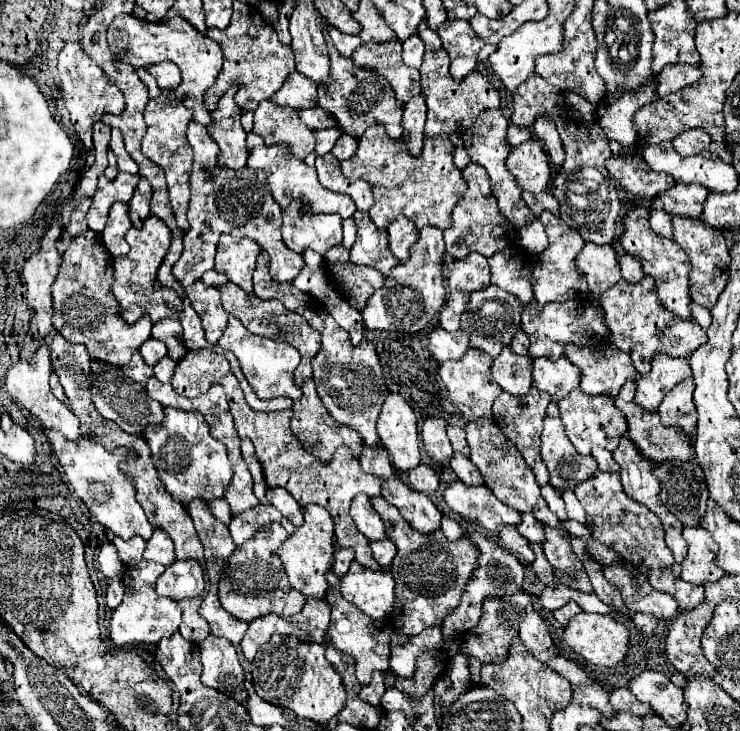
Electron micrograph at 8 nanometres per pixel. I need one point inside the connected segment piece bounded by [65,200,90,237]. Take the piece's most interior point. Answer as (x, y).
(77, 225)

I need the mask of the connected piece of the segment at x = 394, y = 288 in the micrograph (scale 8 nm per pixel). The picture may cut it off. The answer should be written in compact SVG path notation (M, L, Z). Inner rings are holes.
M426 226L420 230L420 238L416 246L410 248L410 258L406 264L398 264L386 276L386 282L362 310L364 326L368 330L396 330L396 332L420 332L428 326L430 318L436 316L446 300L444 278L442 278L442 262L444 256L444 240L438 228Z

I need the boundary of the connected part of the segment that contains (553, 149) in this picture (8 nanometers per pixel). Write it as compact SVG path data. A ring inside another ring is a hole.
M538 118L534 122L534 134L542 142L542 146L546 148L552 166L556 170L560 170L560 164L564 164L564 148L562 148L562 140L558 136L554 122L550 122L548 118Z

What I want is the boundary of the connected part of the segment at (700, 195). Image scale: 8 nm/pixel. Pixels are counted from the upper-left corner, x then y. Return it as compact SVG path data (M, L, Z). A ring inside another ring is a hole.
M676 184L672 190L660 194L660 202L662 202L662 210L666 210L670 216L700 218L706 196L708 190L704 190L704 186Z

